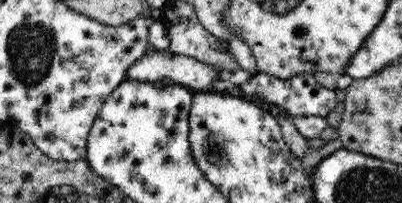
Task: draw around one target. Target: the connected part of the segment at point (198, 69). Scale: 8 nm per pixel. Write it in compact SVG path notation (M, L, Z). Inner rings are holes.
M154 48L127 67L124 81L156 82L163 80L164 77L170 77L176 83L180 83L181 86L186 86L190 89L210 90L212 82L218 77L218 72L222 73L219 67L194 59L192 56L172 54L170 50Z

